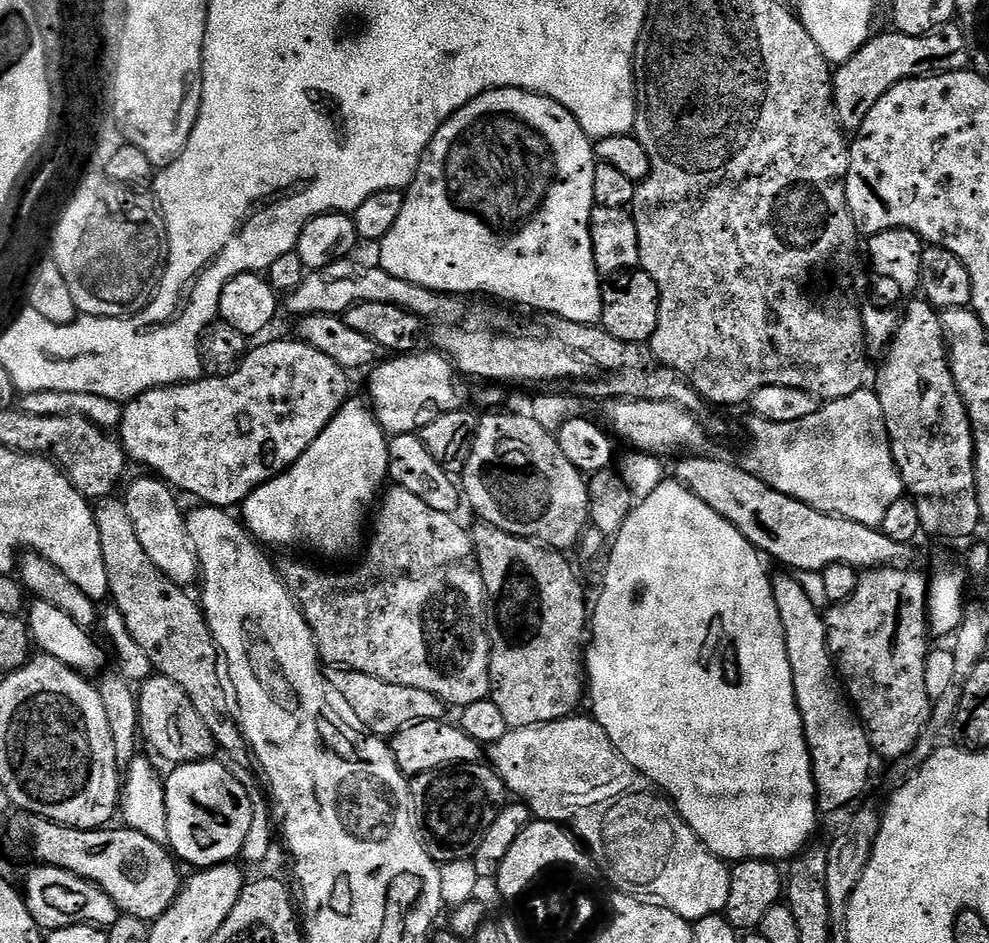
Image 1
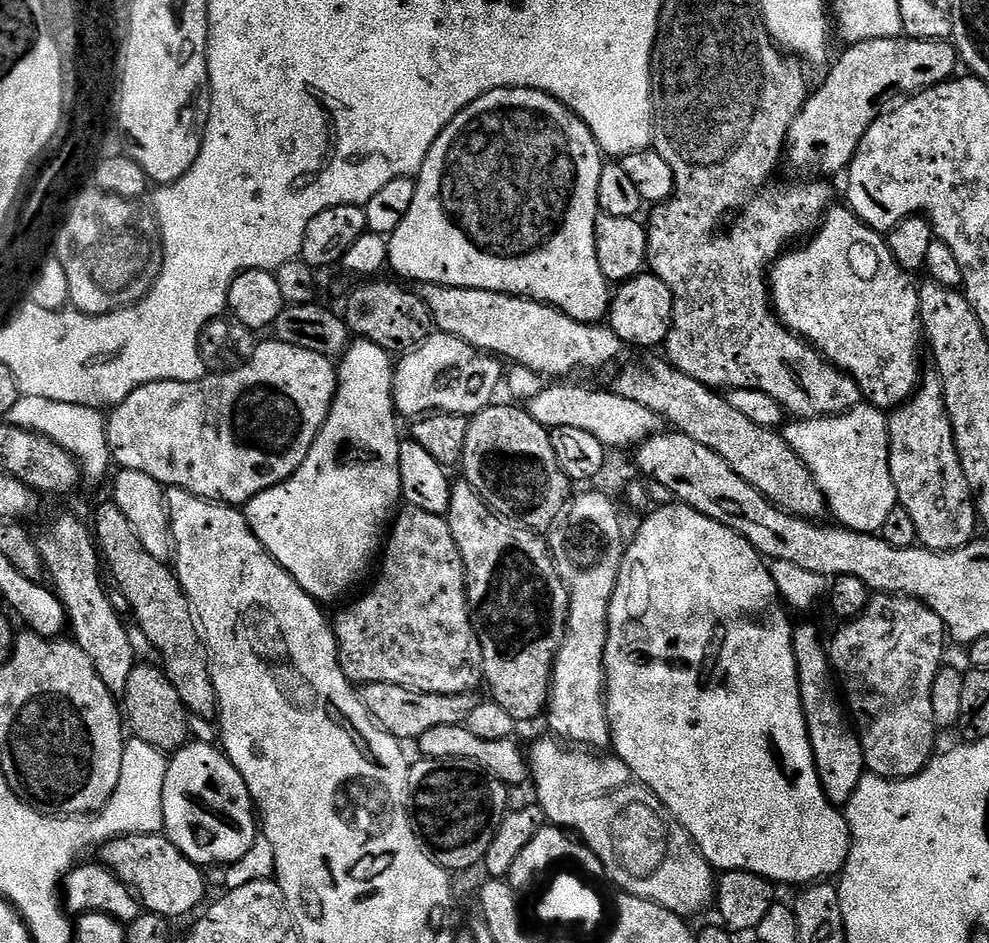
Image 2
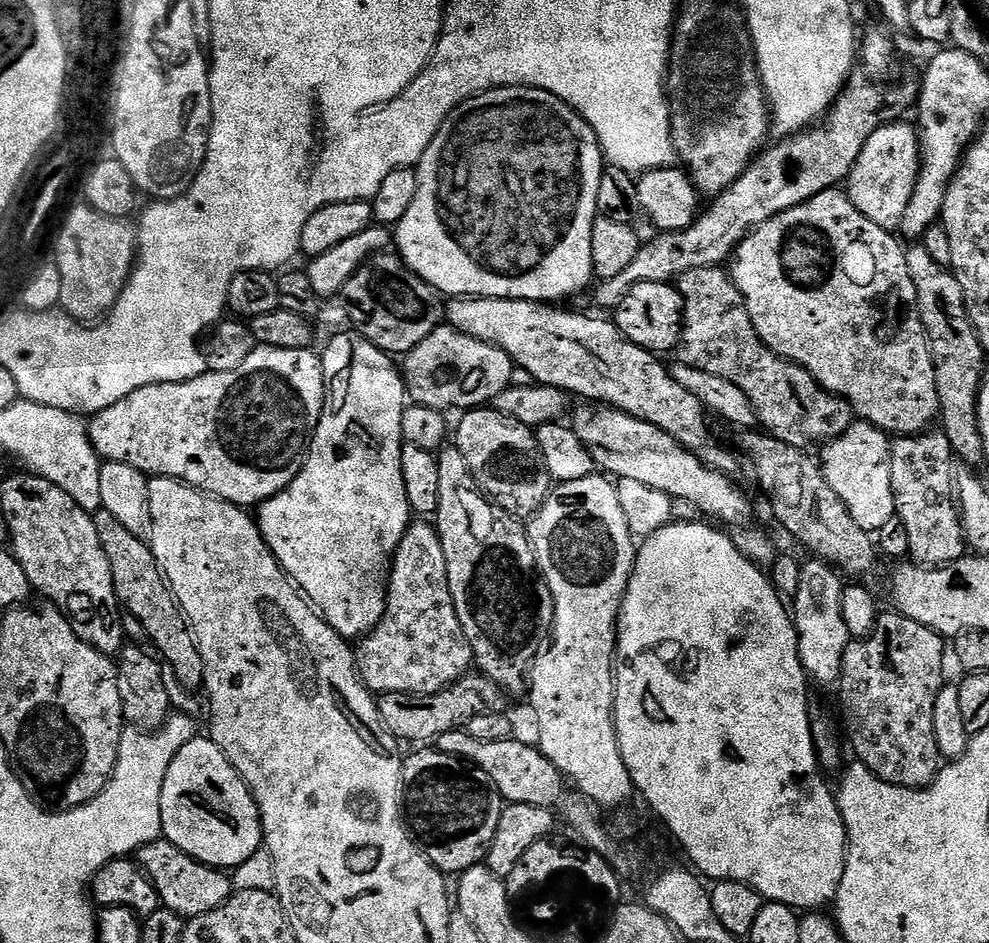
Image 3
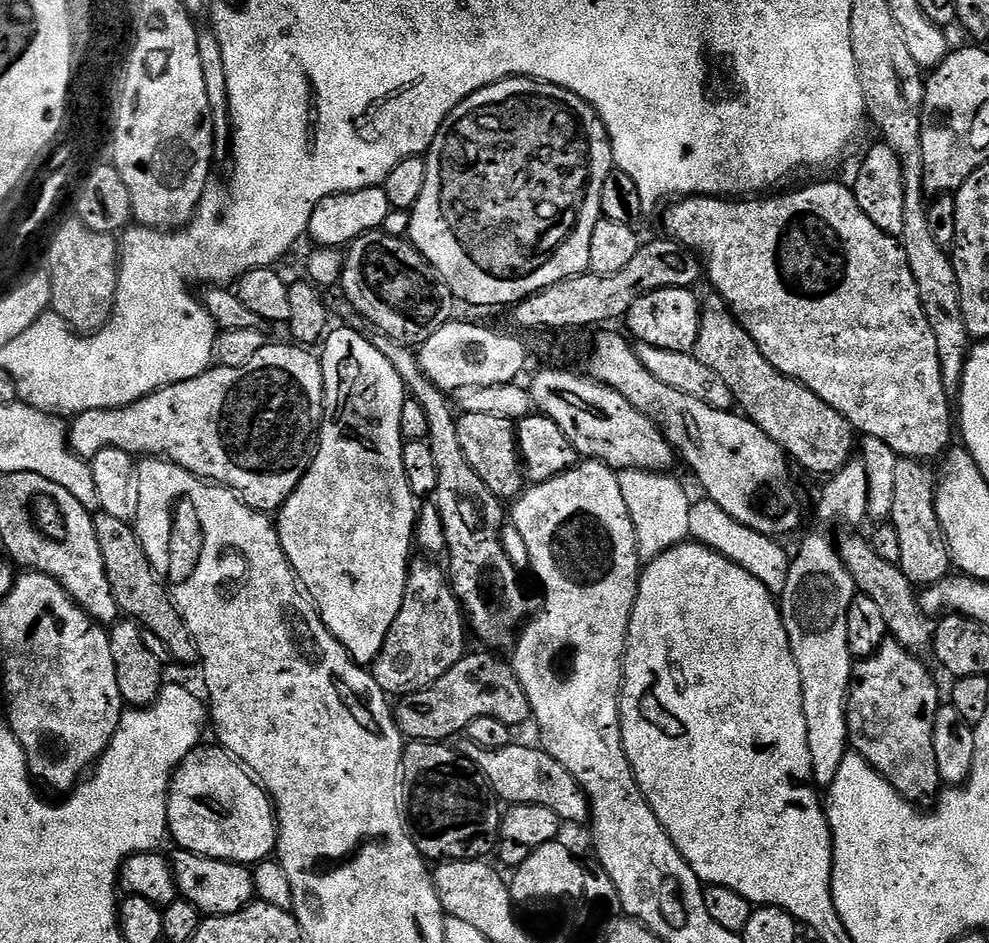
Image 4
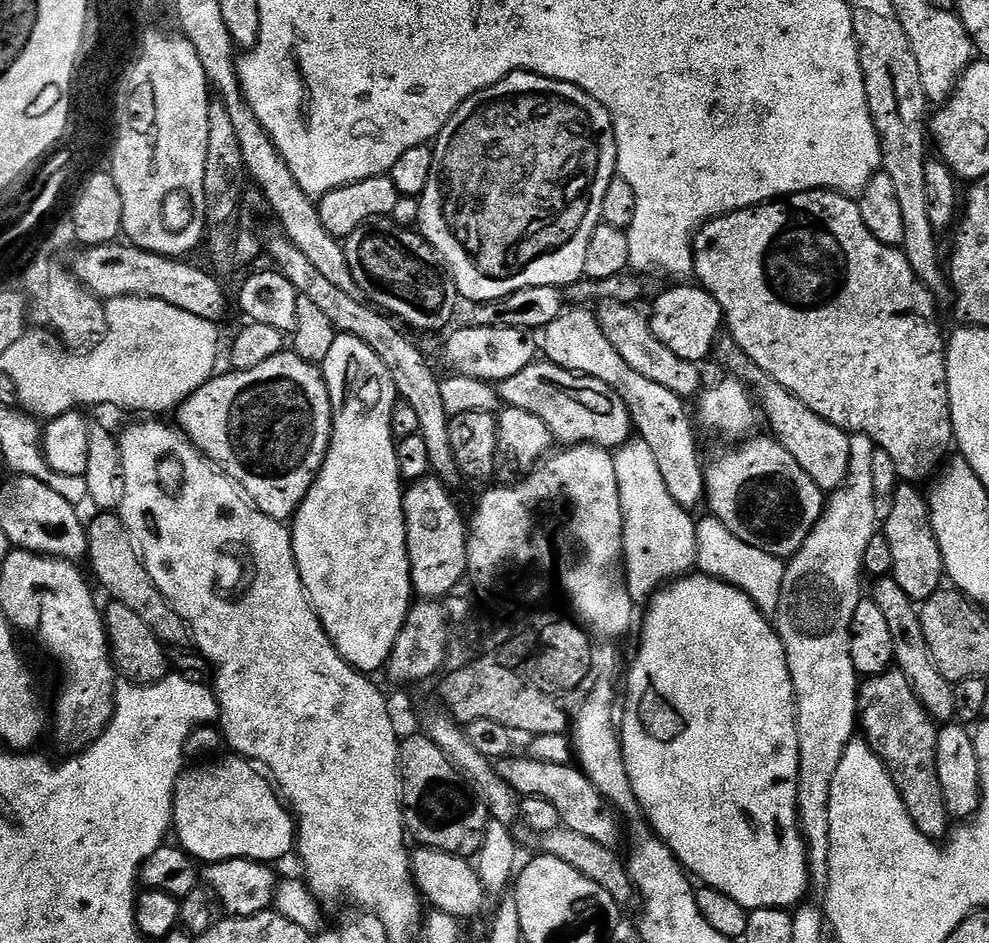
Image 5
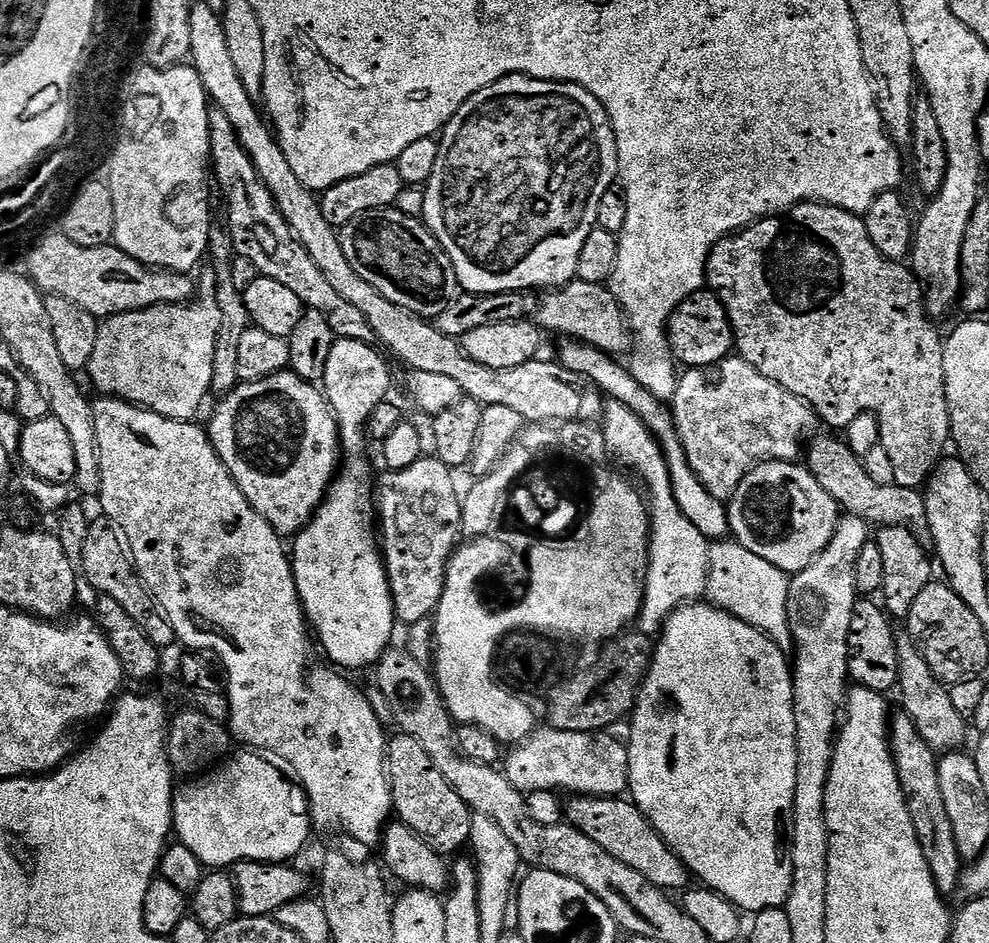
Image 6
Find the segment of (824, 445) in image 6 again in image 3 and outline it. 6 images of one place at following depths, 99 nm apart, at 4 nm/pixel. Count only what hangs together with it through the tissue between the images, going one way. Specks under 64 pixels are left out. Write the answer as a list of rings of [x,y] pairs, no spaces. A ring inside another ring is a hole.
[[[723,267],[690,270],[679,277],[678,287],[684,299],[684,329],[680,335],[679,363],[706,370],[706,374],[718,374],[718,378],[734,382],[734,386],[738,386],[738,390],[742,390],[742,394],[746,394],[751,402],[757,421],[771,435],[795,448],[812,450],[815,444],[823,446],[829,440],[836,440],[853,424],[854,413],[848,401],[841,396],[833,396],[806,368],[792,360],[785,360],[764,345],[750,318],[743,294]]]

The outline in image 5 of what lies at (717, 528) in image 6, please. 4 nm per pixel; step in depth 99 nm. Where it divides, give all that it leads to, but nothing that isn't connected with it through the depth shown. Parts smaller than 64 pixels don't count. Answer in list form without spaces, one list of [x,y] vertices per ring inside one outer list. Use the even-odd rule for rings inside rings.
[[[580,306],[565,309],[564,313],[543,329],[541,347],[545,359],[554,365],[580,375],[589,375],[606,382],[626,402],[631,414],[633,427],[639,439],[648,444],[658,461],[663,481],[673,494],[674,500],[688,511],[695,511],[696,506],[705,501],[704,462],[698,454],[698,444],[694,428],[686,410],[685,399],[645,378],[638,373],[614,349],[606,334],[602,333],[595,313],[582,310]],[[544,336],[544,340],[543,340]]]

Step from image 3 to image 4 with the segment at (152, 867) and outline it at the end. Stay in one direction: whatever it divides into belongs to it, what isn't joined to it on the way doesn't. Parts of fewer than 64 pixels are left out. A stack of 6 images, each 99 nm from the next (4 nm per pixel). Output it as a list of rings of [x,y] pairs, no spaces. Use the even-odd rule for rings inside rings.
[[[183,850],[171,853],[170,863],[176,879],[177,893],[190,901],[205,917],[229,916],[241,912],[247,904],[253,903],[257,895],[254,872],[249,865],[232,864],[228,860],[215,860]]]

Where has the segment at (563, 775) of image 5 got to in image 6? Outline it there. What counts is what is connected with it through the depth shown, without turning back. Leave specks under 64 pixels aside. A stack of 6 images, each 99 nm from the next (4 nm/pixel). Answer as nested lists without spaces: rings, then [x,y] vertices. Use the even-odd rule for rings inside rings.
[[[573,795],[566,804],[566,820],[587,838],[598,842],[608,854],[624,862],[626,866],[633,867],[646,880],[665,892],[685,889],[692,876],[683,860],[677,856],[676,851],[669,846],[654,830],[654,826],[642,814],[637,804],[631,799],[618,796],[582,796]]]

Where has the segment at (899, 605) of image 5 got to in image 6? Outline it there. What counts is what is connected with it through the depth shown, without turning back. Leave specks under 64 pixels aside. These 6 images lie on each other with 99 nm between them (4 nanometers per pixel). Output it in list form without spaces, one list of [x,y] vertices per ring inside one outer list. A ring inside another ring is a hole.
[[[907,644],[901,647],[899,670],[898,690],[902,692],[903,711],[915,722],[922,738],[937,752],[953,751],[963,747],[969,728],[967,717],[955,709],[954,702],[950,699],[949,687],[930,670],[929,663],[919,649],[910,648]]]

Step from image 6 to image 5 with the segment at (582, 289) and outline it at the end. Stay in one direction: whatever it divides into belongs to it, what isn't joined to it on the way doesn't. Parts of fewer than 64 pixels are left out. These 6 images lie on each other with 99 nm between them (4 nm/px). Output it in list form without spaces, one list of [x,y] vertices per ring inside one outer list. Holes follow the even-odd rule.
[[[604,302],[599,305],[600,310],[595,313],[598,323],[602,328],[602,333],[606,334],[606,338],[610,340],[618,354],[622,356],[645,378],[650,378],[653,382],[658,382],[661,386],[666,386],[668,390],[672,390],[674,394],[683,398],[699,397],[702,391],[702,383],[700,384],[700,364],[691,364],[685,360],[680,360],[678,354],[674,354],[670,350],[666,350],[666,346],[662,346],[662,342],[658,342],[658,338],[654,338],[652,333],[652,325],[649,317],[639,312],[639,307],[630,304],[614,304]]]

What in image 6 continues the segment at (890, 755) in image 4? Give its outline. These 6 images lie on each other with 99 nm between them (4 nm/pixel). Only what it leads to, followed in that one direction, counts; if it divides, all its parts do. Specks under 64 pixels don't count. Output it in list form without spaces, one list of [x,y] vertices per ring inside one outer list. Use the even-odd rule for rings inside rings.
[[[903,710],[897,711],[890,720],[890,747],[896,769],[900,771],[900,785],[908,800],[910,818],[920,839],[922,853],[936,877],[937,888],[952,892],[962,884],[962,861],[958,854],[958,842],[954,842],[954,826],[950,826],[950,813],[942,799],[942,786],[938,783],[938,752],[927,744],[918,732],[915,722]]]

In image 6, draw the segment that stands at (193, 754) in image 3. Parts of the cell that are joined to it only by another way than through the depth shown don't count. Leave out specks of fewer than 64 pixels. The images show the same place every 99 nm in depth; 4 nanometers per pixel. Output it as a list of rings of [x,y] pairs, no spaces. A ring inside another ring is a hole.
[[[256,750],[240,751],[244,752],[237,756],[229,755],[219,766],[189,779],[185,788],[177,787],[172,798],[175,835],[179,843],[194,850],[200,863],[208,870],[224,870],[242,863],[243,860],[257,860],[263,864],[291,861],[291,856],[296,856],[303,850],[308,835],[314,832],[308,796],[299,783],[287,775],[284,777],[267,755]]]

